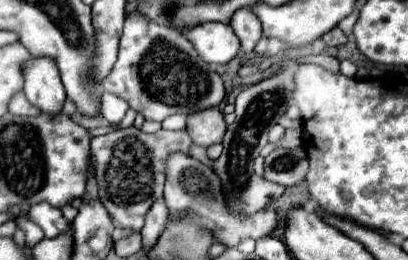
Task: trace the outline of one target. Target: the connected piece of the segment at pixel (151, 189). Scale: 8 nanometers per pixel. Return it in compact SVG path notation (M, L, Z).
M137 127L117 129L113 133L91 139L91 155L97 167L95 177L99 183L99 197L105 209L109 211L115 227L131 229L131 231L141 229L149 205L153 205L157 197L163 197L165 157L175 151L187 153L191 143L193 141L185 129L179 131L159 129L157 133L147 135Z

